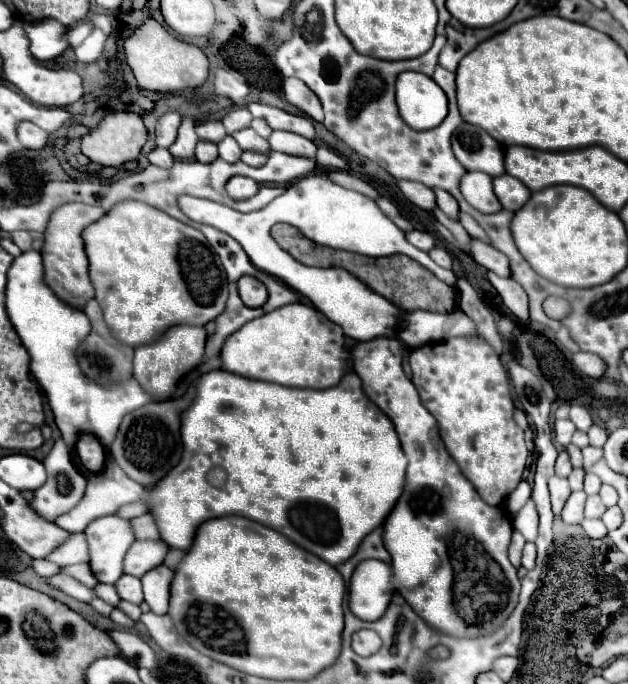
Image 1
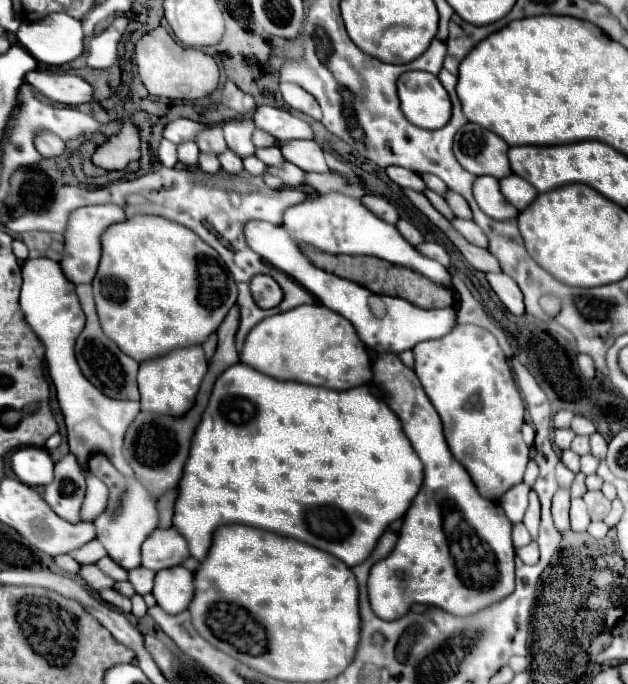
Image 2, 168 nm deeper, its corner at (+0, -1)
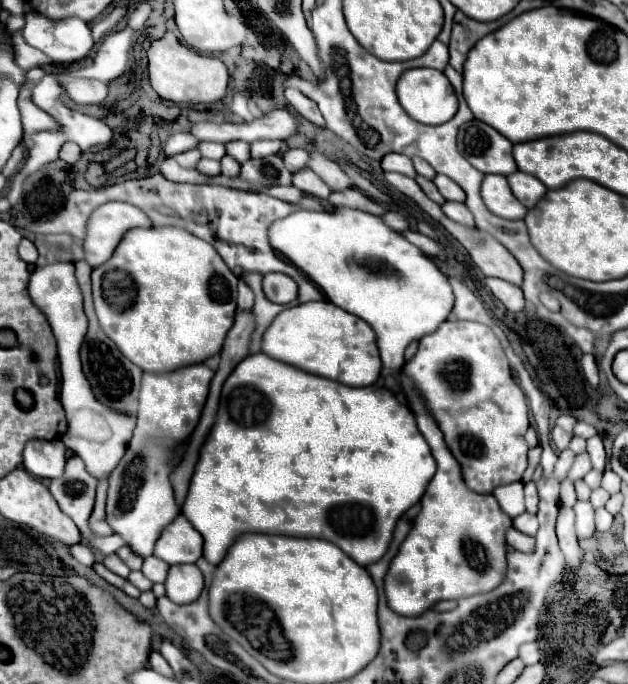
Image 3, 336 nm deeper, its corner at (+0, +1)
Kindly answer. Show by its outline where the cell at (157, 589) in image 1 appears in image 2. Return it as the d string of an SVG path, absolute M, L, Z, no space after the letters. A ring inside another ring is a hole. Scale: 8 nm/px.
M177 565L157 573L153 595L157 603L167 609L167 613L181 613L189 607L195 585L193 585L193 571Z

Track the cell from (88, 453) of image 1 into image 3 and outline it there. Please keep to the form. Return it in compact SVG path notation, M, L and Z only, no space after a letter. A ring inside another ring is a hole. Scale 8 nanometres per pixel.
M205 363L185 365L167 373L143 373L137 427L125 457L109 475L107 491L107 523L113 533L121 535L131 551L143 559L153 553L153 545L163 527L179 515L169 483L171 467L165 447L183 443L193 433L207 399L211 377L213 371Z

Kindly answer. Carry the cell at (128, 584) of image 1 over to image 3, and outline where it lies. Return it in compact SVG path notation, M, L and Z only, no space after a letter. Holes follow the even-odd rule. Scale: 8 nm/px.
M147 557L141 567L141 573L153 583L163 583L167 577L167 571L169 571L169 565L157 557Z

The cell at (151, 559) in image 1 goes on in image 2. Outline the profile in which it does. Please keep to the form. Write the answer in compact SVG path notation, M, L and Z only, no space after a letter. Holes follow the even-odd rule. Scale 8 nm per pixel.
M155 529L151 537L143 543L141 565L153 571L181 565L189 557L189 547L185 537L175 529Z

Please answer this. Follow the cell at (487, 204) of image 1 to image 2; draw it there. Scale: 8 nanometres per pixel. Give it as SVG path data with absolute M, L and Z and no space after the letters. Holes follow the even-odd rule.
M477 177L473 185L473 195L479 209L493 219L513 219L519 211L503 197L499 189L499 179L495 177Z

